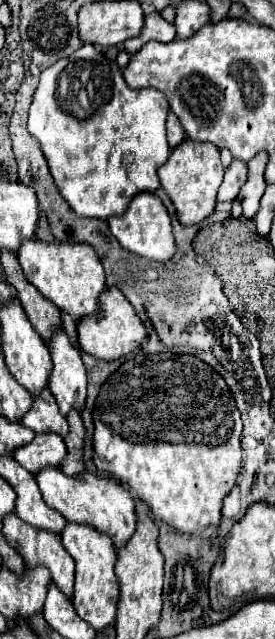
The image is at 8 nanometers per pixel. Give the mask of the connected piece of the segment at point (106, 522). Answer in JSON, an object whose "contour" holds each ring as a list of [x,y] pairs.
{"contour":[[[42,467],[36,473],[36,483],[44,495],[44,501],[62,513],[62,517],[72,519],[76,523],[88,523],[102,533],[110,533],[114,547],[120,549],[136,531],[136,511],[132,493],[114,477],[96,475],[90,471],[82,471],[78,475],[64,475],[60,467]]]}

